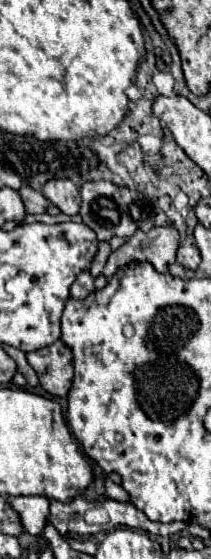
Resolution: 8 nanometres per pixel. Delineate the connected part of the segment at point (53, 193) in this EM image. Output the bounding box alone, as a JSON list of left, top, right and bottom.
[43,179,81,215]

